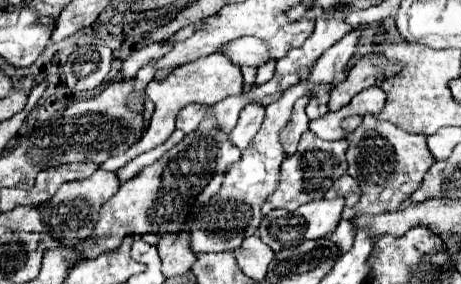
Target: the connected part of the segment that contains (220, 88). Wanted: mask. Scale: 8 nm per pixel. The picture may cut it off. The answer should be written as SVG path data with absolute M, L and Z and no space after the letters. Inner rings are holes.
M214 53L210 57L200 57L196 59L194 63L188 63L188 65L180 65L174 69L174 73L166 79L166 81L152 81L148 87L146 87L146 95L148 99L155 105L154 113L152 115L152 121L148 125L148 131L144 133L144 137L138 141L138 145L134 145L132 149L128 149L124 155L118 155L118 157L110 157L106 163L100 165L100 169L106 169L106 171L118 171L122 169L128 161L132 161L134 157L142 155L144 151L150 151L154 147L158 147L160 143L164 143L172 131L176 129L176 117L180 113L180 109L184 109L186 105L190 103L204 103L204 105L214 105L222 99L226 99L228 95L236 95L242 91L242 73L240 73L240 67L234 65L226 55L222 53Z

